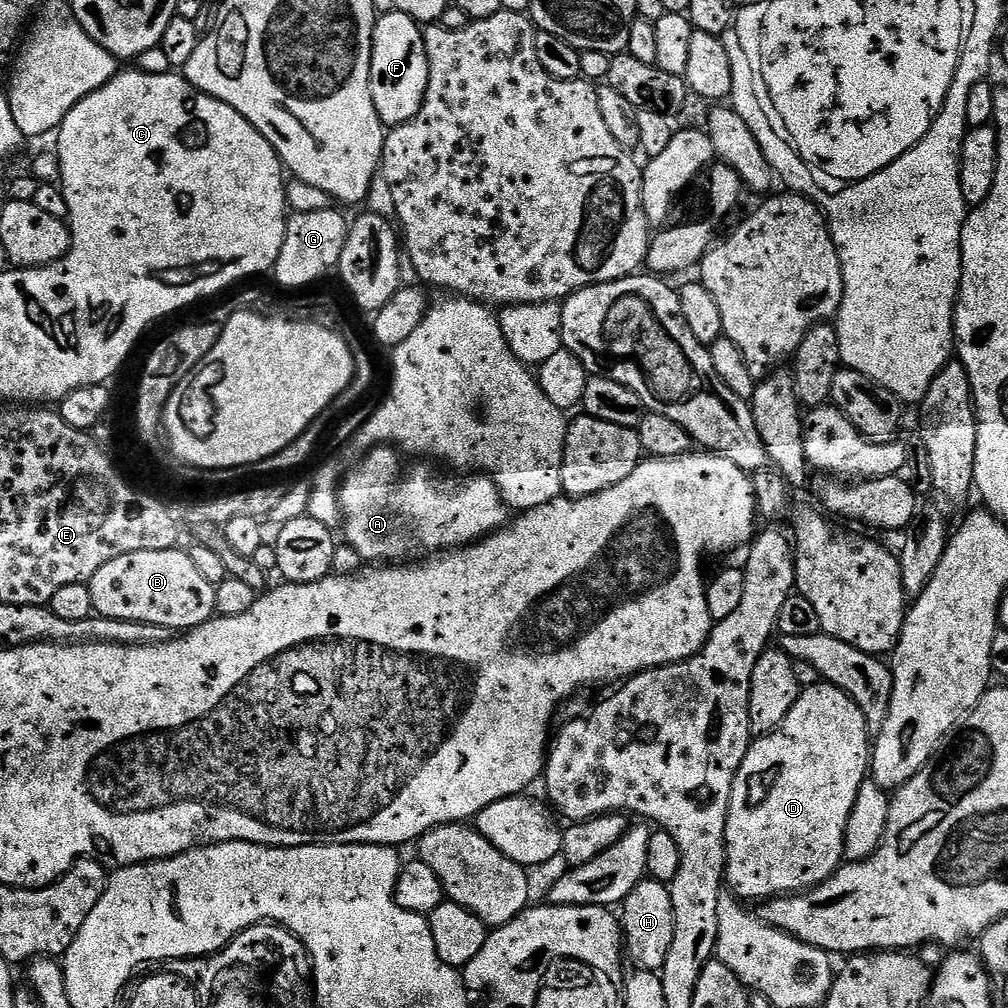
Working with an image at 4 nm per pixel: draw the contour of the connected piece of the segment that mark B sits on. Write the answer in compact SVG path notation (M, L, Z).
M179 547L134 550L134 554L122 554L122 558L106 562L87 583L90 598L94 598L95 615L106 620L142 622L169 630L191 630L213 619L216 616L216 585L202 578L187 551L180 551Z

